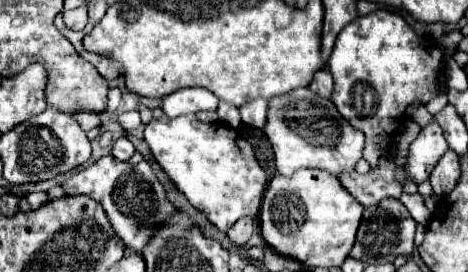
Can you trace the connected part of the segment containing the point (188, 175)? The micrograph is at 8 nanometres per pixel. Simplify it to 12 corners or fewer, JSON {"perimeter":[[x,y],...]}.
{"perimeter":[[162,116],[144,140],[218,230],[258,214],[268,176],[236,130]]}

